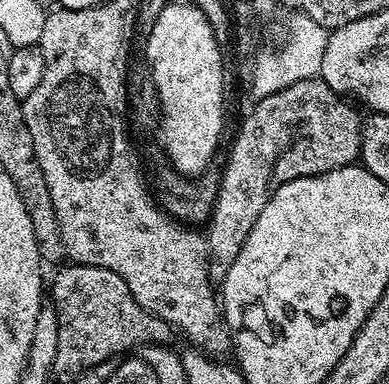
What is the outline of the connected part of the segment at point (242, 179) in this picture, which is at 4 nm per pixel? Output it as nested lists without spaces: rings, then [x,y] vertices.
[[[320,76],[291,83],[291,87],[283,87],[283,91],[275,91],[275,95],[260,98],[256,104],[257,106],[246,115],[245,122],[233,141],[229,162],[226,163],[225,169],[220,170],[221,183],[217,186],[213,216],[207,222],[209,275],[214,279],[223,279],[227,275],[229,265],[235,263],[239,251],[243,249],[243,243],[247,241],[251,227],[255,227],[259,211],[267,207],[271,195],[279,191],[283,183],[342,169],[345,165],[354,164],[361,156],[362,114],[357,114],[352,109],[354,106],[344,96],[327,87],[327,83],[321,80]]]

